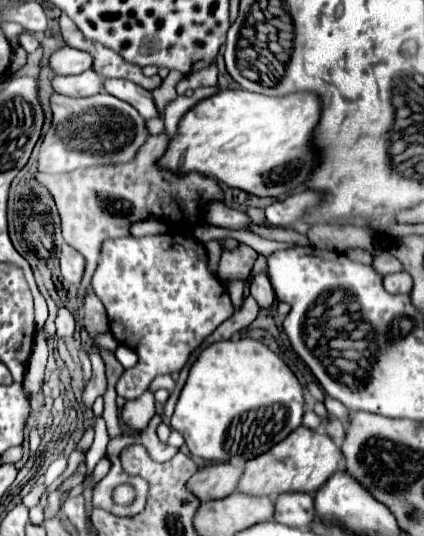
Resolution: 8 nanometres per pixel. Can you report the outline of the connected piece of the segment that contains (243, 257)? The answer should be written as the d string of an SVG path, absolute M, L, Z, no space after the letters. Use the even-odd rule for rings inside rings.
M240 245L232 251L224 251L220 255L220 273L218 273L218 277L222 281L236 281L236 279L246 281L250 271L252 271L252 265L254 265L256 257L258 257L258 253L248 245Z

